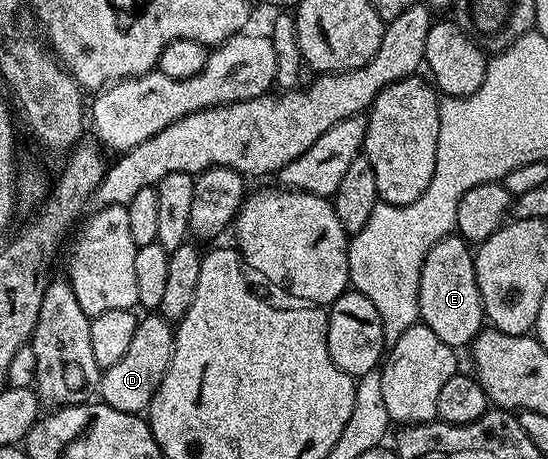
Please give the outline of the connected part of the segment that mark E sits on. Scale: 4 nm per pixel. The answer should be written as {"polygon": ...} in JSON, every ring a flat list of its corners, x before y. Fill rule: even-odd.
{"polygon":[[457,235,445,237,443,241,436,243,436,247,432,247,432,251,428,251,420,275,420,321,432,331,436,331,436,335,440,335,440,339,444,339,444,343,448,343,455,351,461,350,461,345,469,346,482,332,484,314,474,270,474,253,462,237]]}

